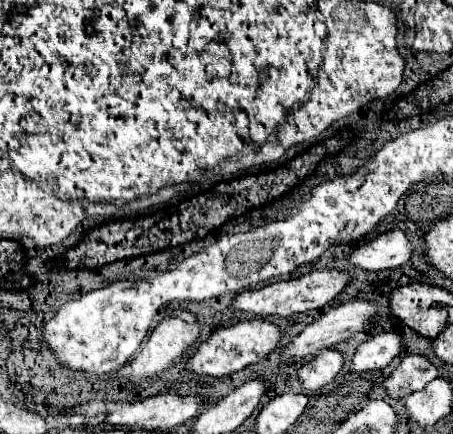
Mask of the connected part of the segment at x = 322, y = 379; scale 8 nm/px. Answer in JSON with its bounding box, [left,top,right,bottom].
[299,350,345,392]

